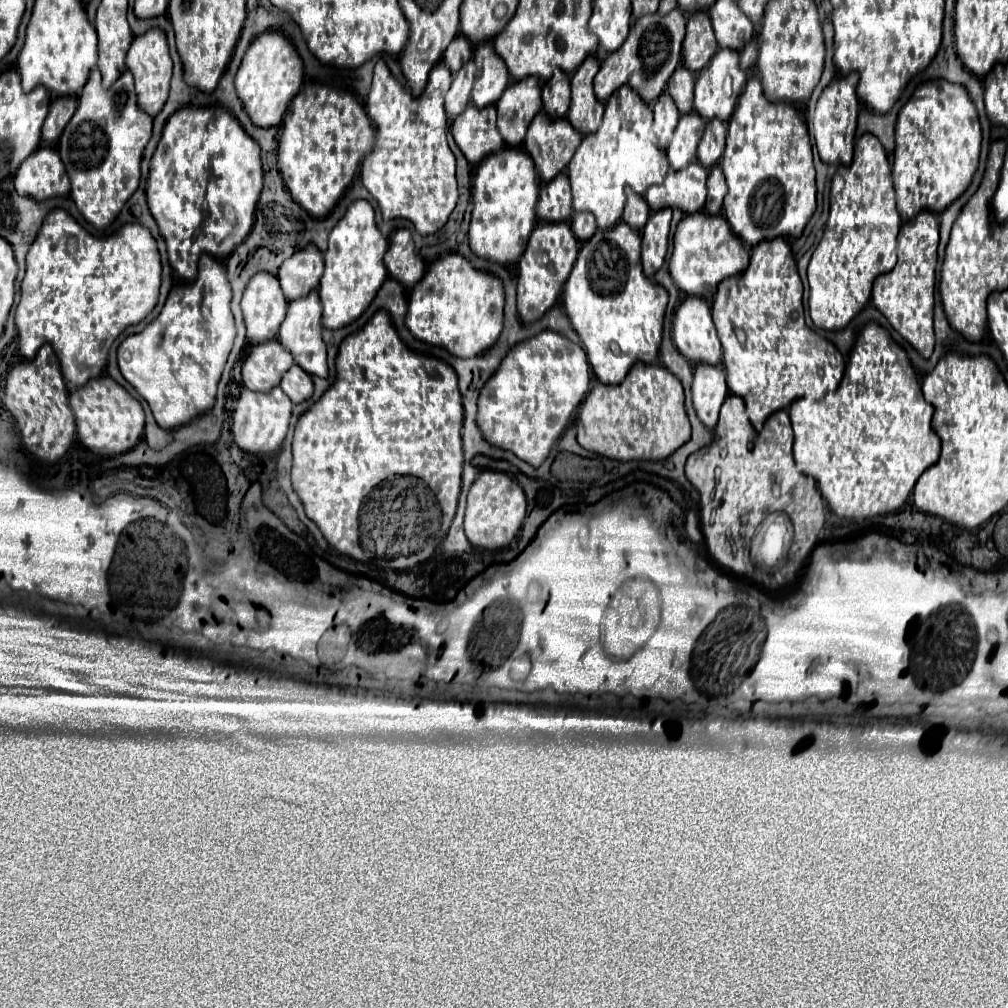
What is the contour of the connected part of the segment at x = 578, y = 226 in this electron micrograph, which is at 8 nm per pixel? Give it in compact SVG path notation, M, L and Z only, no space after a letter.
M573 212L571 216L571 226L573 226L573 234L579 238L579 240L589 240L597 226L595 226L595 218L593 214L589 212Z

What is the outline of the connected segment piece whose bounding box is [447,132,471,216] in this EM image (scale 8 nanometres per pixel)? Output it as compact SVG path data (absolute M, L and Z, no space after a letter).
M447 132L447 140L449 140L449 146L457 158L457 182L459 182L459 202L457 202L457 208L455 208L455 214L461 216L461 212L465 212L467 204L469 204L469 198L471 198L471 164L467 162L467 158L463 158L463 152L461 148L457 146L457 142L453 140L451 132Z

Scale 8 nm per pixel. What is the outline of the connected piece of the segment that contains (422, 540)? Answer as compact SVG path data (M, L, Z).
M379 310L371 316L371 320L357 330L355 334L349 334L341 346L339 354L335 360L337 368L337 378L325 390L325 394L307 410L299 416L299 422L295 426L295 436L293 436L293 488L299 494L307 516L317 524L321 534L327 538L331 546L335 546L341 554L347 554L355 560L367 562L375 556L393 560L393 568L397 570L407 570L413 568L419 562L425 562L439 542L445 538L449 524L455 516L457 508L457 498L459 498L459 488L461 488L461 472L463 472L463 442L461 442L461 426L463 426L463 404L461 404L461 392L457 388L457 374L455 370L433 356L423 356L413 352L397 334L397 330L391 324L391 318L385 310Z

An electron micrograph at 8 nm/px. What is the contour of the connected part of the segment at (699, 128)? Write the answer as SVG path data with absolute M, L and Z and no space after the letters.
M689 112L679 118L679 124L673 132L673 140L667 148L667 158L673 170L685 168L691 160L695 160L697 142L705 130L705 118L697 112Z

